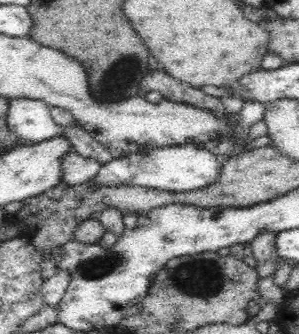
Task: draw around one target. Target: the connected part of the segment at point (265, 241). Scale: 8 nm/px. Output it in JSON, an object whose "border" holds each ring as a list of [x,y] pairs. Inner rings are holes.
{"border":[[[262,231],[250,243],[252,253],[249,261],[255,266],[258,277],[272,278],[272,273],[274,273],[274,269],[281,259],[276,254],[276,233]]]}

